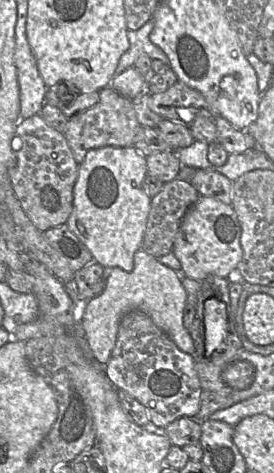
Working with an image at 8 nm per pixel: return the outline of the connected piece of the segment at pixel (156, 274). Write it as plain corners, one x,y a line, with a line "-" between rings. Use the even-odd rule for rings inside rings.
142,249
134,256
134,269
126,272
119,267
110,269
110,275
103,292
86,301
81,312
81,327
88,346
94,356
94,360
101,364
108,363
112,350
116,344
119,322
122,316
131,311
139,310
147,314
157,327
159,327
184,353
193,355
195,345
189,332
183,325
183,312
187,304
187,293
181,282
181,275
173,269
160,263
157,258
147,254

